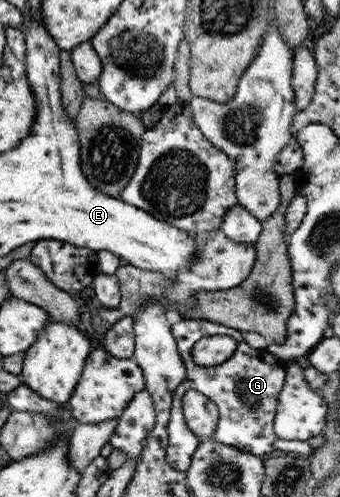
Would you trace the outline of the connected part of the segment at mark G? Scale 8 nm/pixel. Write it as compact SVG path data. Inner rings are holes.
M182 319L172 326L173 336L177 340L186 369L186 380L182 381L177 392L173 395L172 419L169 421L168 462L174 469L184 472L191 464L191 457L200 445L200 438L190 431L183 415L183 398L190 390L202 393L217 406L219 420L212 439L254 455L264 455L272 451L300 453L309 457L313 449L307 441L282 440L274 435L273 423L278 406L278 397L283 389L286 373L279 358L269 358L266 349L253 348L245 342L240 330L208 321L207 319ZM213 335L228 335L237 341L234 353L228 361L218 367L198 367L190 362L194 344L203 337Z

